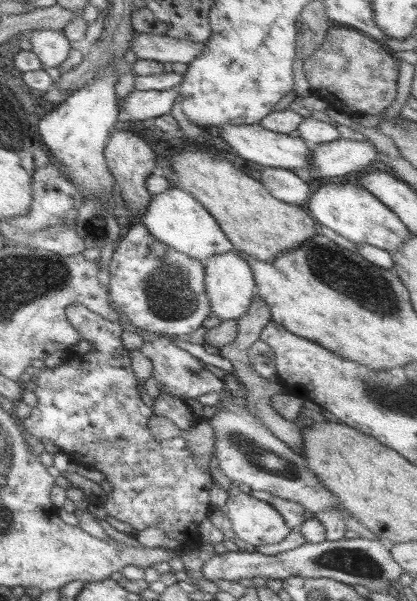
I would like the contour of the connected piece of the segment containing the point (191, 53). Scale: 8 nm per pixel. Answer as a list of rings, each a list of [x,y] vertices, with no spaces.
[[[133,33],[129,43],[130,52],[138,59],[155,60],[164,66],[180,62],[190,64],[200,56],[205,48],[204,43],[178,40],[168,35]]]

